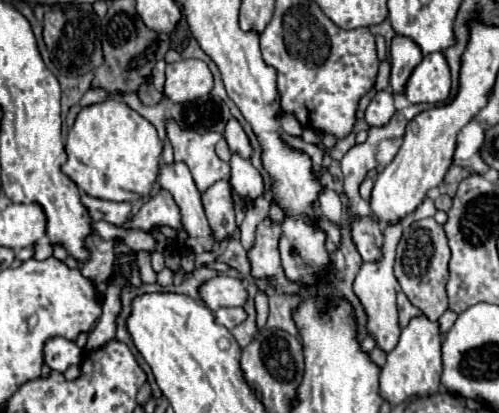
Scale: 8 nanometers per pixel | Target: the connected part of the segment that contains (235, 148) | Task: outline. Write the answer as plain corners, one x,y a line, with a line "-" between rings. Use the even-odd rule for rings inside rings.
231,117
231,119
227,121
225,131
223,131
223,137
227,139
231,153
241,155
243,159
249,159
249,157
251,157
251,145
249,145
249,139
247,139
247,135
245,135
245,131
243,131
243,127
239,125
237,119

